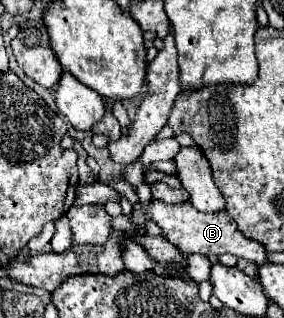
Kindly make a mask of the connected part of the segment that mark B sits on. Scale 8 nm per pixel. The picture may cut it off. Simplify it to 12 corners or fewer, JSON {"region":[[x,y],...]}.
{"region":[[191,203],[133,205],[133,227],[151,219],[183,253],[233,253],[263,265],[267,251],[247,239],[227,213]]}

